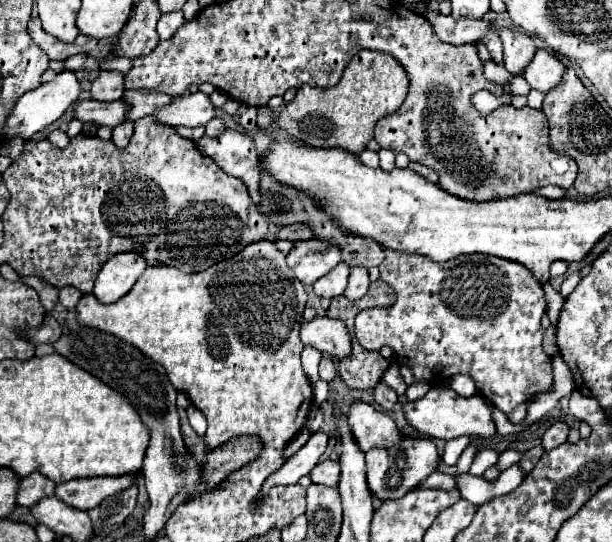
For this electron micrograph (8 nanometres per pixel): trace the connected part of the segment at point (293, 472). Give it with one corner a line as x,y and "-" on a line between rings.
316,431
298,453
294,453
278,471
274,471
264,481
264,485
260,489
260,497
252,505
258,507
260,501
268,495
268,491
276,485
296,485
302,475
308,475
314,469
314,465
318,463
320,455
326,449
326,445
328,445
328,435
324,431

